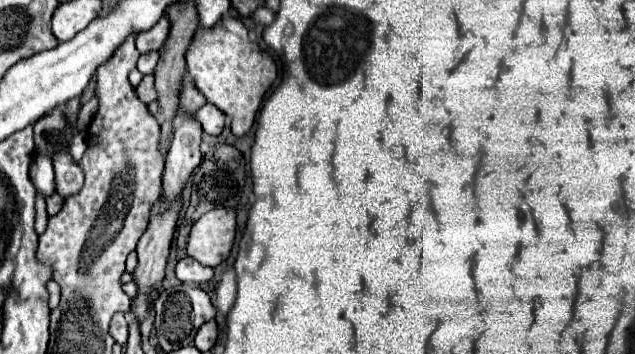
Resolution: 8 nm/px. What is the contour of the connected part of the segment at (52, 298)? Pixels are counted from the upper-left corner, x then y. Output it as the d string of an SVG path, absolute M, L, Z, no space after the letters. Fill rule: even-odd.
M50 280L47 284L47 290L49 293L48 306L52 310L59 305L61 297L60 286L54 280Z

